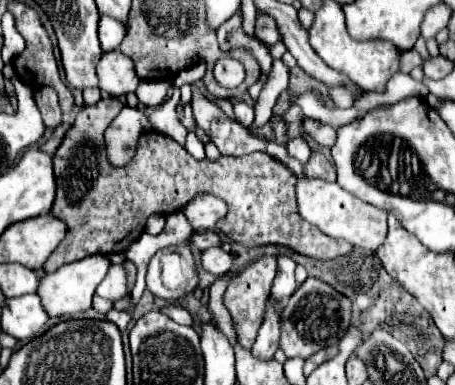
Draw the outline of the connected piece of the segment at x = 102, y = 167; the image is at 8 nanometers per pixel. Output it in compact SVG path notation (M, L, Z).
M101 98L93 106L85 106L77 118L75 124L69 128L63 144L59 146L53 166L55 166L55 180L57 180L57 196L51 212L59 216L67 224L67 236L63 242L55 248L55 252L45 262L45 272L55 272L59 266L81 260L85 256L93 254L115 254L117 246L121 244L121 252L129 248L133 240L141 236L145 230L145 222L151 214L171 214L181 210L193 196L201 192L209 192L219 196L227 202L227 216L222 218L216 228L218 231L233 236L235 242L241 242L245 246L263 246L263 244L283 244L293 248L299 254L315 256L321 260L331 260L335 256L343 256L353 250L353 246L345 240L337 240L331 236L325 236L319 228L311 226L307 220L303 220L297 212L297 200L295 200L295 176L277 160L273 160L269 154L253 152L241 158L227 158L221 156L219 160L195 160L185 148L181 148L175 140L161 136L161 134L147 134L139 140L137 154L129 166L123 168L111 168L105 160L105 148L103 148L103 132L105 126L111 124L111 118L115 118L115 98Z

